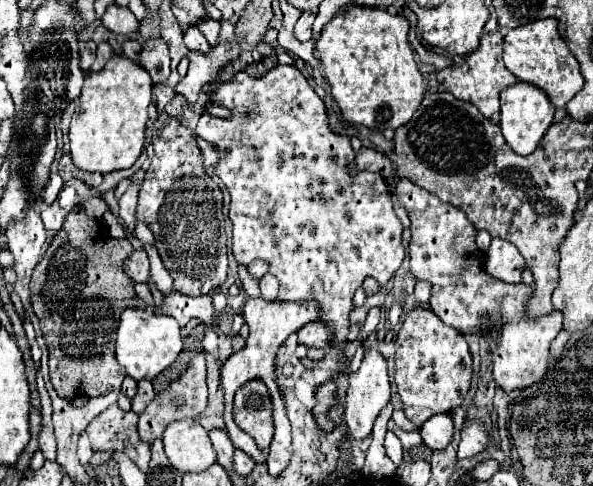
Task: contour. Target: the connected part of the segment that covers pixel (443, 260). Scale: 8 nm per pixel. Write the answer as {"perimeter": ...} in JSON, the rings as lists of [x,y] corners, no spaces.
{"perimeter":[[[399,179],[397,197],[411,219],[411,273],[417,279],[425,279],[433,285],[433,297],[429,301],[433,313],[443,323],[459,329],[461,333],[475,333],[479,329],[479,323],[483,323],[485,315],[489,315],[491,323],[503,319],[505,325],[499,333],[499,345],[491,345],[493,337],[483,335],[491,349],[495,383],[503,391],[513,391],[531,387],[533,383],[541,381],[551,361],[549,345],[563,329],[561,313],[551,311],[541,319],[525,317],[525,303],[531,293],[531,287],[523,283],[503,285],[487,277],[487,271],[483,267],[485,255],[475,245],[477,231],[471,221],[467,221],[461,209],[455,209],[451,203],[443,203],[439,197],[427,193],[425,189],[417,187],[407,179]]]}

